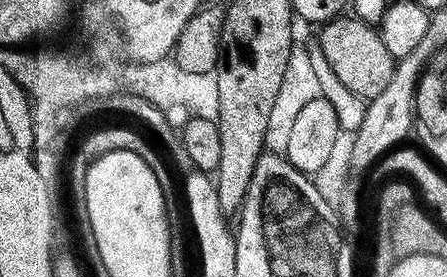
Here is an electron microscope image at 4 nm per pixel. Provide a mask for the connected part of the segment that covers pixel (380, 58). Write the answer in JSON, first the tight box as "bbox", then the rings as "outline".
{"bbox":[318,16,396,100],"outline":[[[340,16],[321,27],[318,39],[332,70],[340,82],[363,100],[376,98],[388,86],[396,60],[384,47],[381,33],[354,16]]]}

